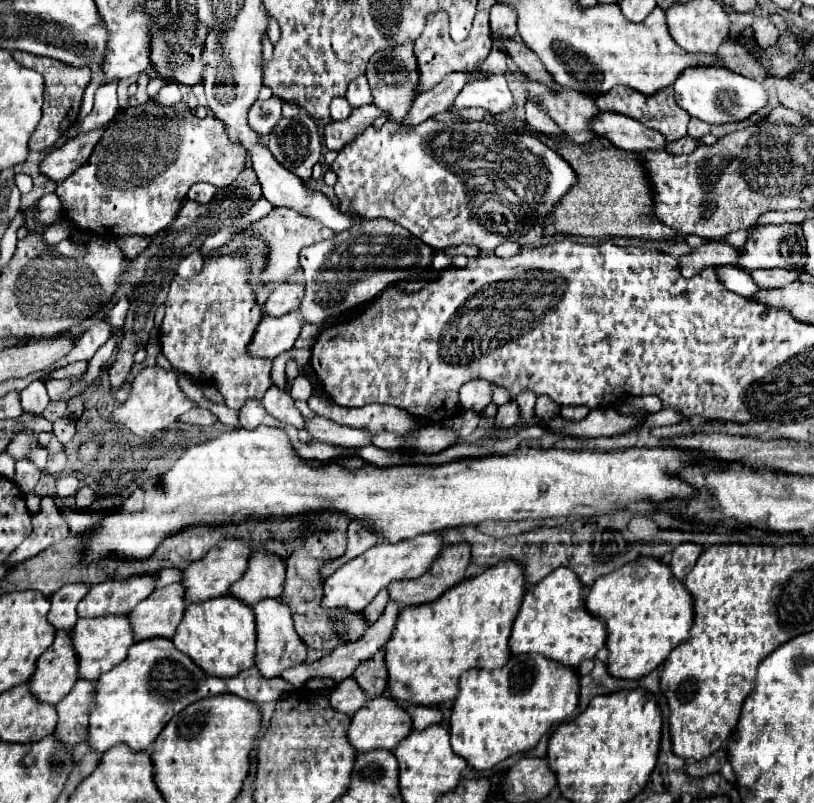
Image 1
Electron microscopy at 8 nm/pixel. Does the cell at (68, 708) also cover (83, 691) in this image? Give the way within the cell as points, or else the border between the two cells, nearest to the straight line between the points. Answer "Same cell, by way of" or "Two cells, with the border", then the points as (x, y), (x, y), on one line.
Same cell, by way of (69, 702)

